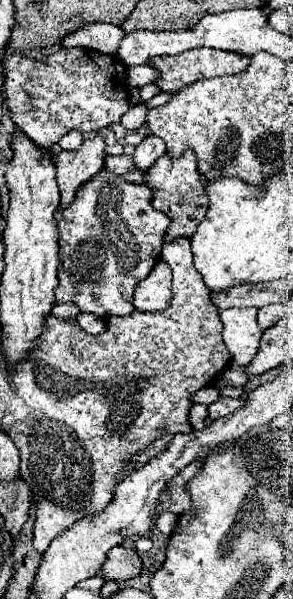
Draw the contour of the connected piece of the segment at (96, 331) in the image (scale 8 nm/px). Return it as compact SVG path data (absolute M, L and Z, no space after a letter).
M82 313L76 317L81 328L89 334L99 335L106 331L105 321L91 313Z

